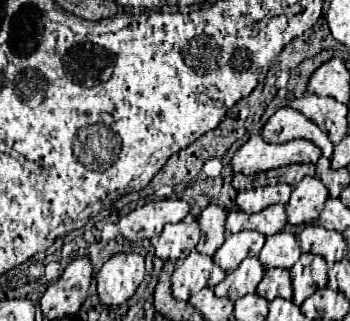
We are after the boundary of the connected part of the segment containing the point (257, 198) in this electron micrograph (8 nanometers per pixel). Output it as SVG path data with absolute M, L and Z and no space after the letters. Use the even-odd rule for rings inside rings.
M267 185L267 187L257 187L257 189L249 189L249 191L241 191L237 195L237 207L245 213L259 213L269 205L281 203L285 205L289 201L291 195L291 185Z

